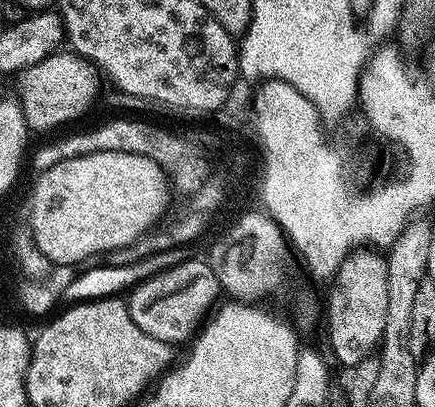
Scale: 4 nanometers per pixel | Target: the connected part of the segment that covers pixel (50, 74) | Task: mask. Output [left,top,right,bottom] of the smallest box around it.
[20,52,100,131]

